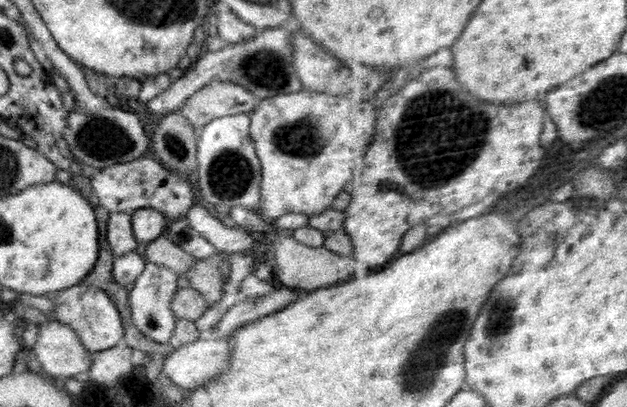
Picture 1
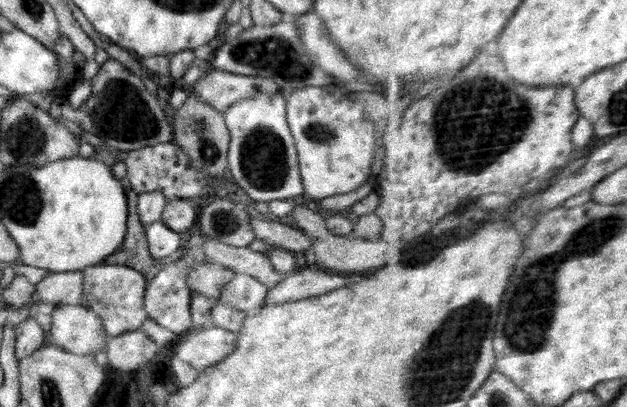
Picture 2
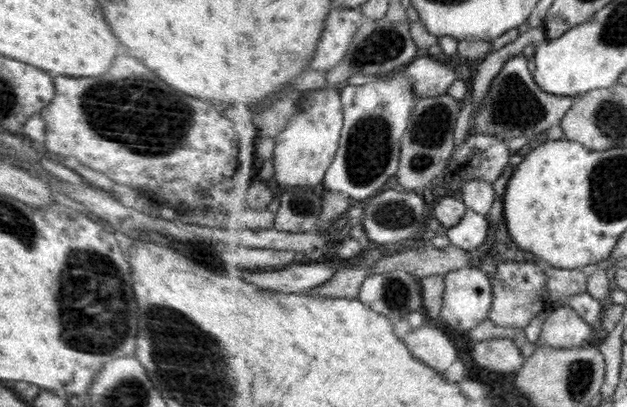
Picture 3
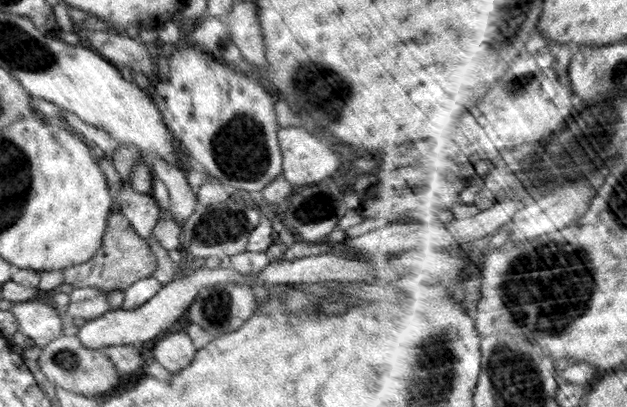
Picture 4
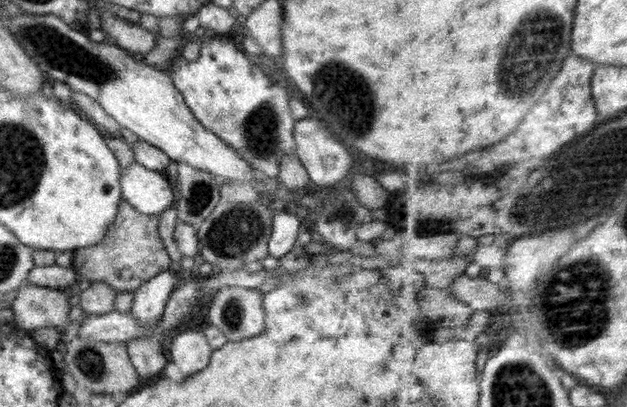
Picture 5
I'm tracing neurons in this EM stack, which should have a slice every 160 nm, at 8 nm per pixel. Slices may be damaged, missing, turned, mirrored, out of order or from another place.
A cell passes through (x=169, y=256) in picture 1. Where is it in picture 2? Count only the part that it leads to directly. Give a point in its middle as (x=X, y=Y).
(x=244, y=261)

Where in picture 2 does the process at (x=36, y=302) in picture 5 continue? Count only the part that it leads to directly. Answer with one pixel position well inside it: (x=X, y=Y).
(x=74, y=328)

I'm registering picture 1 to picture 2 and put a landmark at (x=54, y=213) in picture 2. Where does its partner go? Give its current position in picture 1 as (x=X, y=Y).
(x=22, y=231)

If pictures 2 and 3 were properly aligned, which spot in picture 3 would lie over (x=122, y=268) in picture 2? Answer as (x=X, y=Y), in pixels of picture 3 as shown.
(x=503, y=265)

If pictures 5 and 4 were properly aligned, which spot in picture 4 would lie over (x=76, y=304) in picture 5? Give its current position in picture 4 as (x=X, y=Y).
(x=58, y=312)

